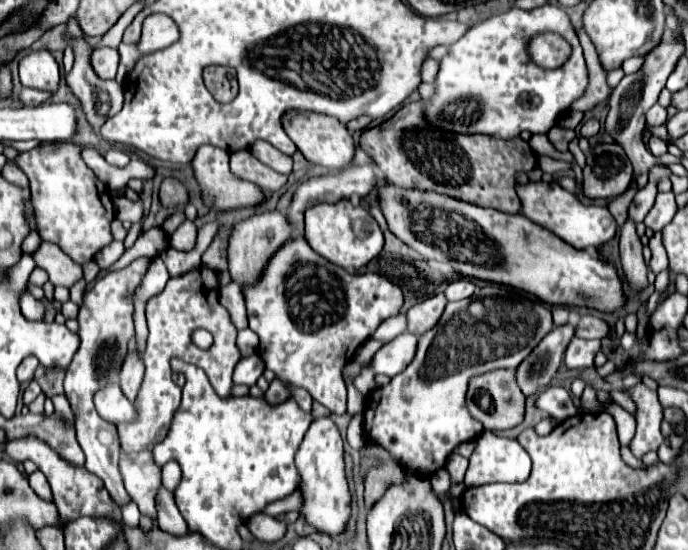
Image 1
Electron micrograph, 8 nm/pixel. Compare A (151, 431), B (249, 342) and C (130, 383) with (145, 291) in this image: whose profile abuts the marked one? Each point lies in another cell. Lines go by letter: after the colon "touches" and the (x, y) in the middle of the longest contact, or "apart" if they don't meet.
A: touches (145, 314)
B: apart
C: touches (136, 349)

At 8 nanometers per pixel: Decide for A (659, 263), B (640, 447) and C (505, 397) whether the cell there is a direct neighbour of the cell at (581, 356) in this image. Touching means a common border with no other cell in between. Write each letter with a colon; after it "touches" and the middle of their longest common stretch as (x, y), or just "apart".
A: apart
B: apart
C: apart

